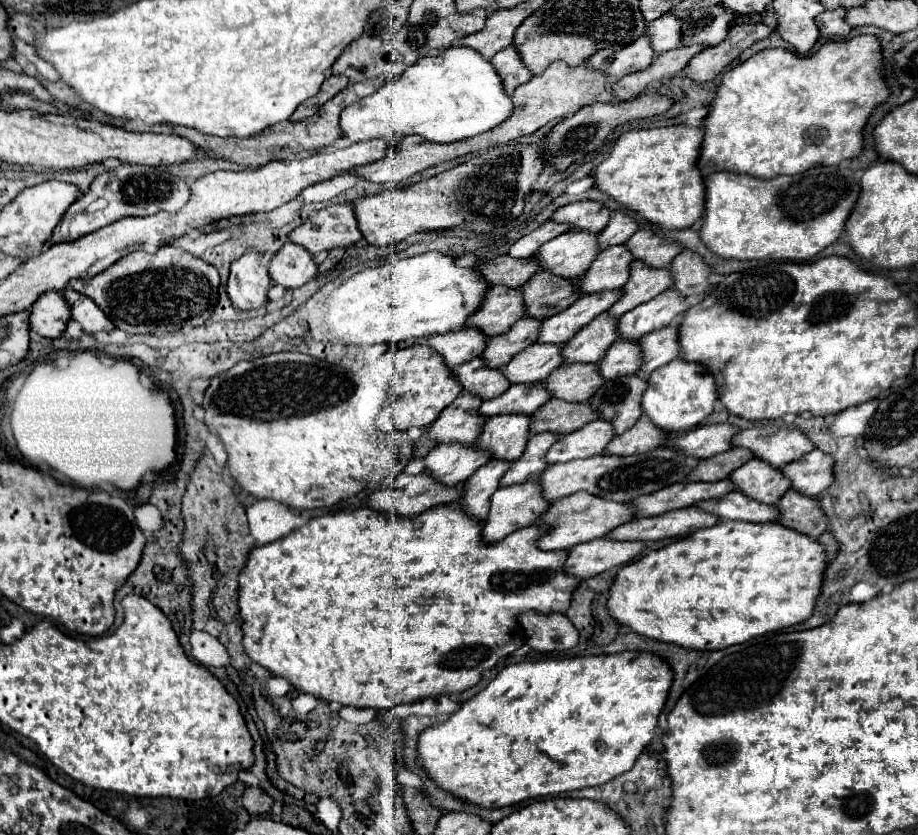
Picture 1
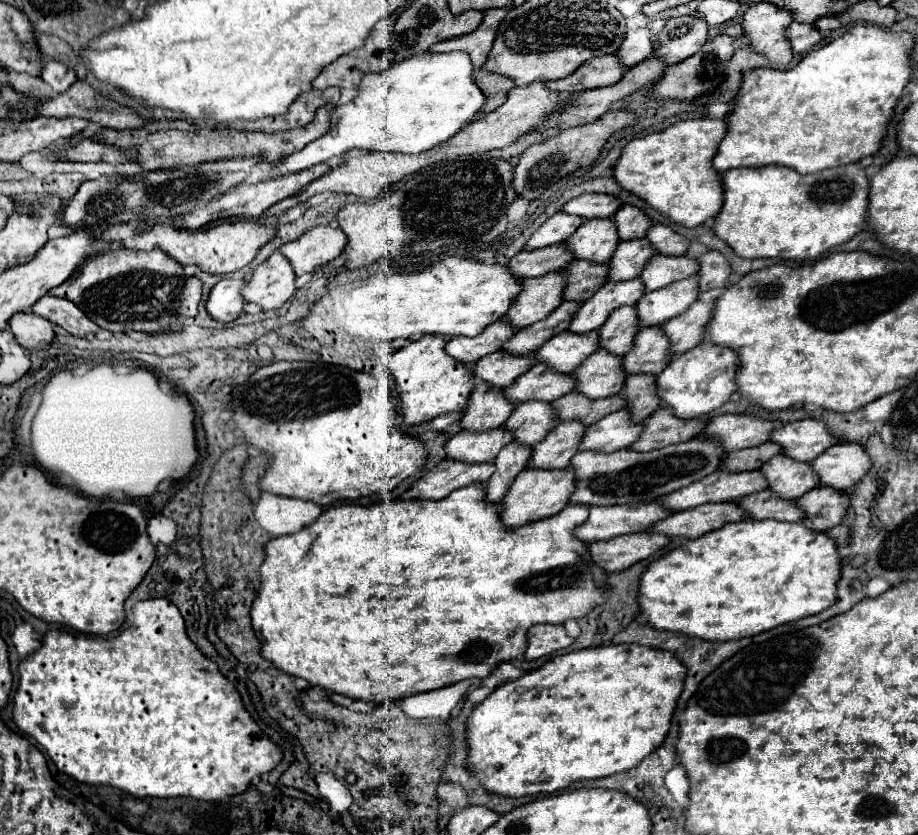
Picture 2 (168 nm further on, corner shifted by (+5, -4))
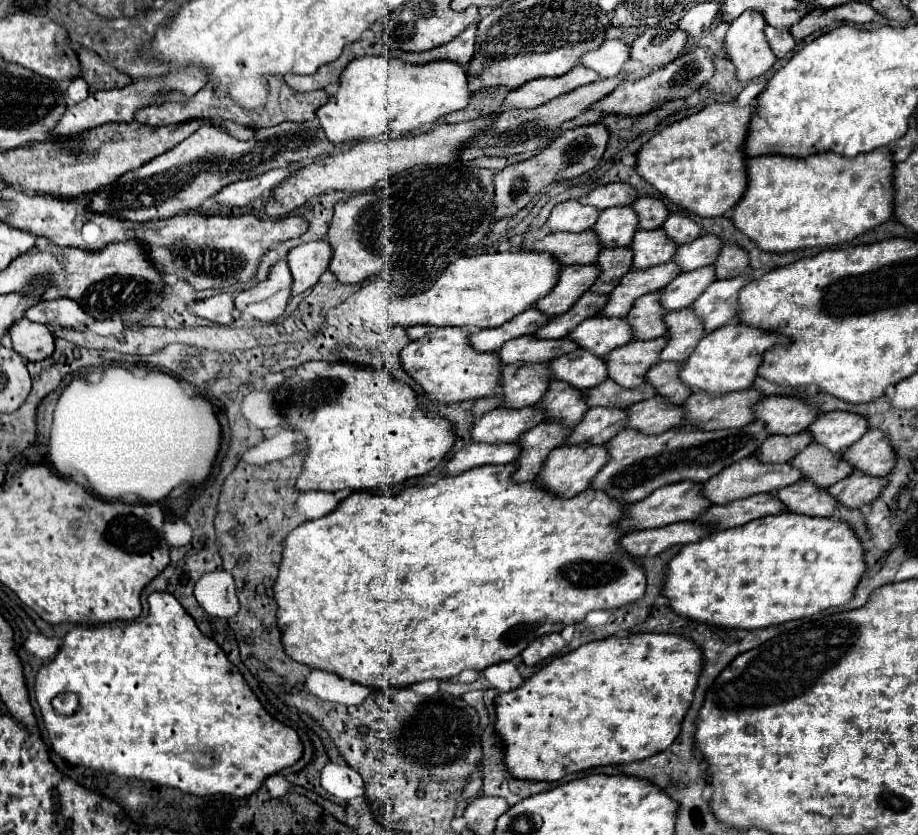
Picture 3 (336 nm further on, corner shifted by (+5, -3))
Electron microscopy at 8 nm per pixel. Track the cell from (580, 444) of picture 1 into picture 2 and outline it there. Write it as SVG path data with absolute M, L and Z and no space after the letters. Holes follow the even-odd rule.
M618 410L604 416L600 422L592 424L580 442L580 450L594 450L594 452L614 452L620 448L632 446L642 432L642 422L632 422L630 410Z

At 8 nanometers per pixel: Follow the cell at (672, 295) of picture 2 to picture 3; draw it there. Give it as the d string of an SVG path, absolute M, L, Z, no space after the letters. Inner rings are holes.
M712 265L696 269L692 273L680 273L660 291L660 303L666 311L680 311L684 307L690 307L712 281Z

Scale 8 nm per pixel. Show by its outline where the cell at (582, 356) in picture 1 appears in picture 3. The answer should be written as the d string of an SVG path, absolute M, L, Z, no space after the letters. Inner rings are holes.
M656 293L644 295L634 301L626 321L632 329L632 337L636 341L652 341L664 335L664 309L660 309L660 301L656 301Z

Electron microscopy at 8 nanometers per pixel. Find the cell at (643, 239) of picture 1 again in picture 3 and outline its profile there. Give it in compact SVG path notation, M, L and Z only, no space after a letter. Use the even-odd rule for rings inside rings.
M674 213L670 215L664 225L662 225L666 237L670 241L674 241L676 245L684 245L684 243L692 243L694 239L698 239L702 235L702 229L700 225L696 225L688 215L680 215L680 213Z

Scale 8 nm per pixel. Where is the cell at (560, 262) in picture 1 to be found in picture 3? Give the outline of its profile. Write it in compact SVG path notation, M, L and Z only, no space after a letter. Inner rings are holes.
M610 207L604 209L592 227L600 247L628 247L636 233L636 213L632 207Z

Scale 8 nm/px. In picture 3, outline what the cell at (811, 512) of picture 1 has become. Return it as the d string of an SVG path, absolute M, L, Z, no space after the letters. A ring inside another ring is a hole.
M852 471L846 479L834 483L828 491L830 497L836 499L838 505L848 509L860 509L862 505L872 503L886 485L886 477L870 477L860 471Z

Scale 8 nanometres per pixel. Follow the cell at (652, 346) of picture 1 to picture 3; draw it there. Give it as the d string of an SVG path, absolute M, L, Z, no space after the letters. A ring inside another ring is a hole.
M734 277L724 281L714 281L706 287L706 291L692 303L692 311L704 323L704 331L712 333L722 325L734 323L736 319L736 293L750 279Z

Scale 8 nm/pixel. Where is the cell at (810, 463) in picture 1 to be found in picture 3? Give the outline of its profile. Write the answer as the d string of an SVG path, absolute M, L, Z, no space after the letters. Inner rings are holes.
M866 431L862 439L840 453L856 471L872 477L884 477L894 467L894 451L880 431Z

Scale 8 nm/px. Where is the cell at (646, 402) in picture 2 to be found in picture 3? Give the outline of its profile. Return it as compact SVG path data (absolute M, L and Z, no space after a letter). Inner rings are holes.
M660 361L648 369L644 381L650 383L656 389L656 393L664 397L668 403L680 405L686 401L690 393L688 389L684 389L684 385L680 385L680 379L676 377L678 371L680 371L680 363Z

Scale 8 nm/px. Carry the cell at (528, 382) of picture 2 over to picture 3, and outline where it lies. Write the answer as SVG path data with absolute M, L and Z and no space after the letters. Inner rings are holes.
M576 349L564 357L550 361L550 375L556 381L564 381L574 389L590 389L606 379L604 359L592 357L592 353L584 353L584 349Z

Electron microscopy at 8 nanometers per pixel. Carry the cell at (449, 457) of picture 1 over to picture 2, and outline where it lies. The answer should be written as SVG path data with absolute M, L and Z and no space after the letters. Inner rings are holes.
M504 426L496 430L484 430L480 434L472 434L468 430L460 430L446 444L446 454L454 460L462 462L492 462L504 444L512 442L512 434L504 430Z

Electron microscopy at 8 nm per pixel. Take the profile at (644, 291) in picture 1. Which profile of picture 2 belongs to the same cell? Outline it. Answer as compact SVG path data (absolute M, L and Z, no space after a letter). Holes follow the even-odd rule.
M654 256L646 268L642 270L640 278L646 286L646 292L664 288L676 280L684 280L696 274L696 260L692 256Z

